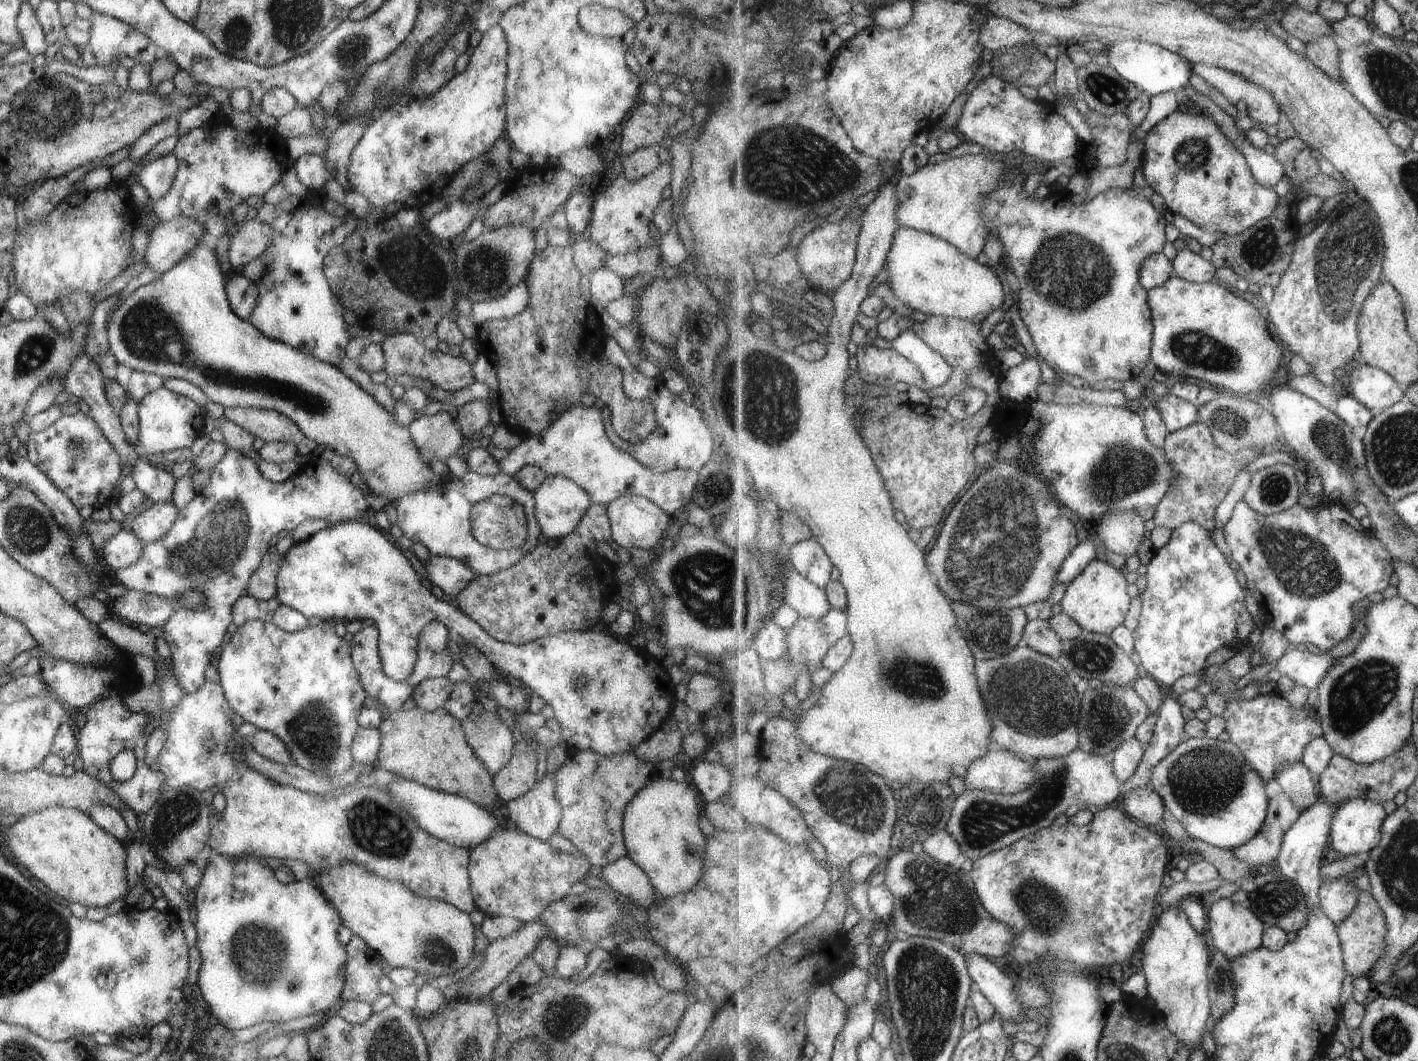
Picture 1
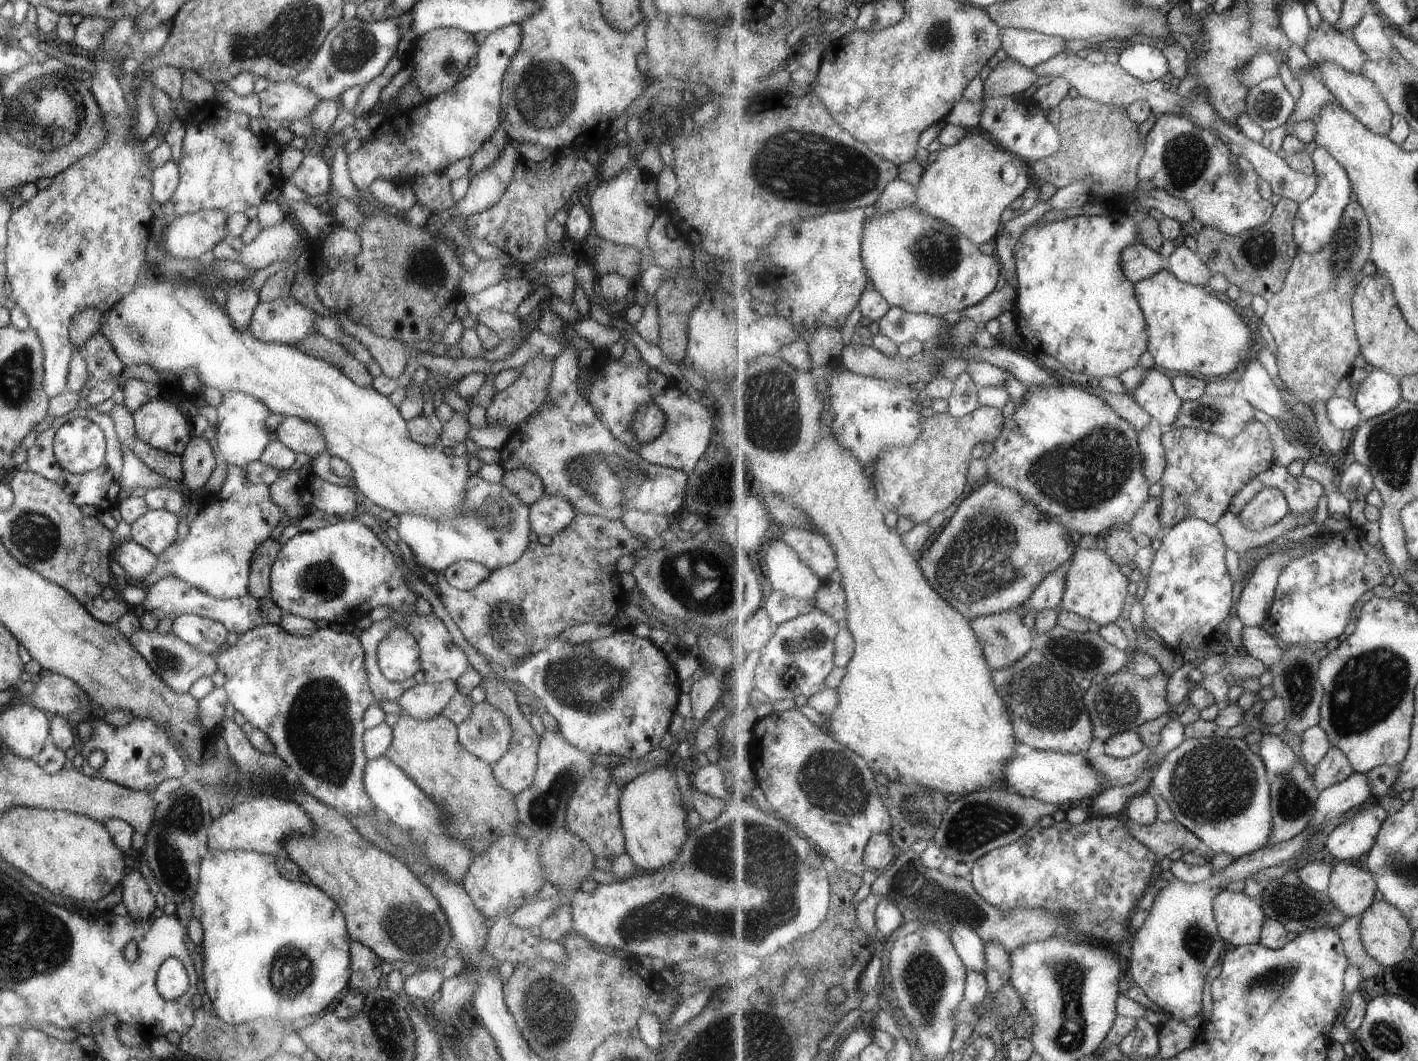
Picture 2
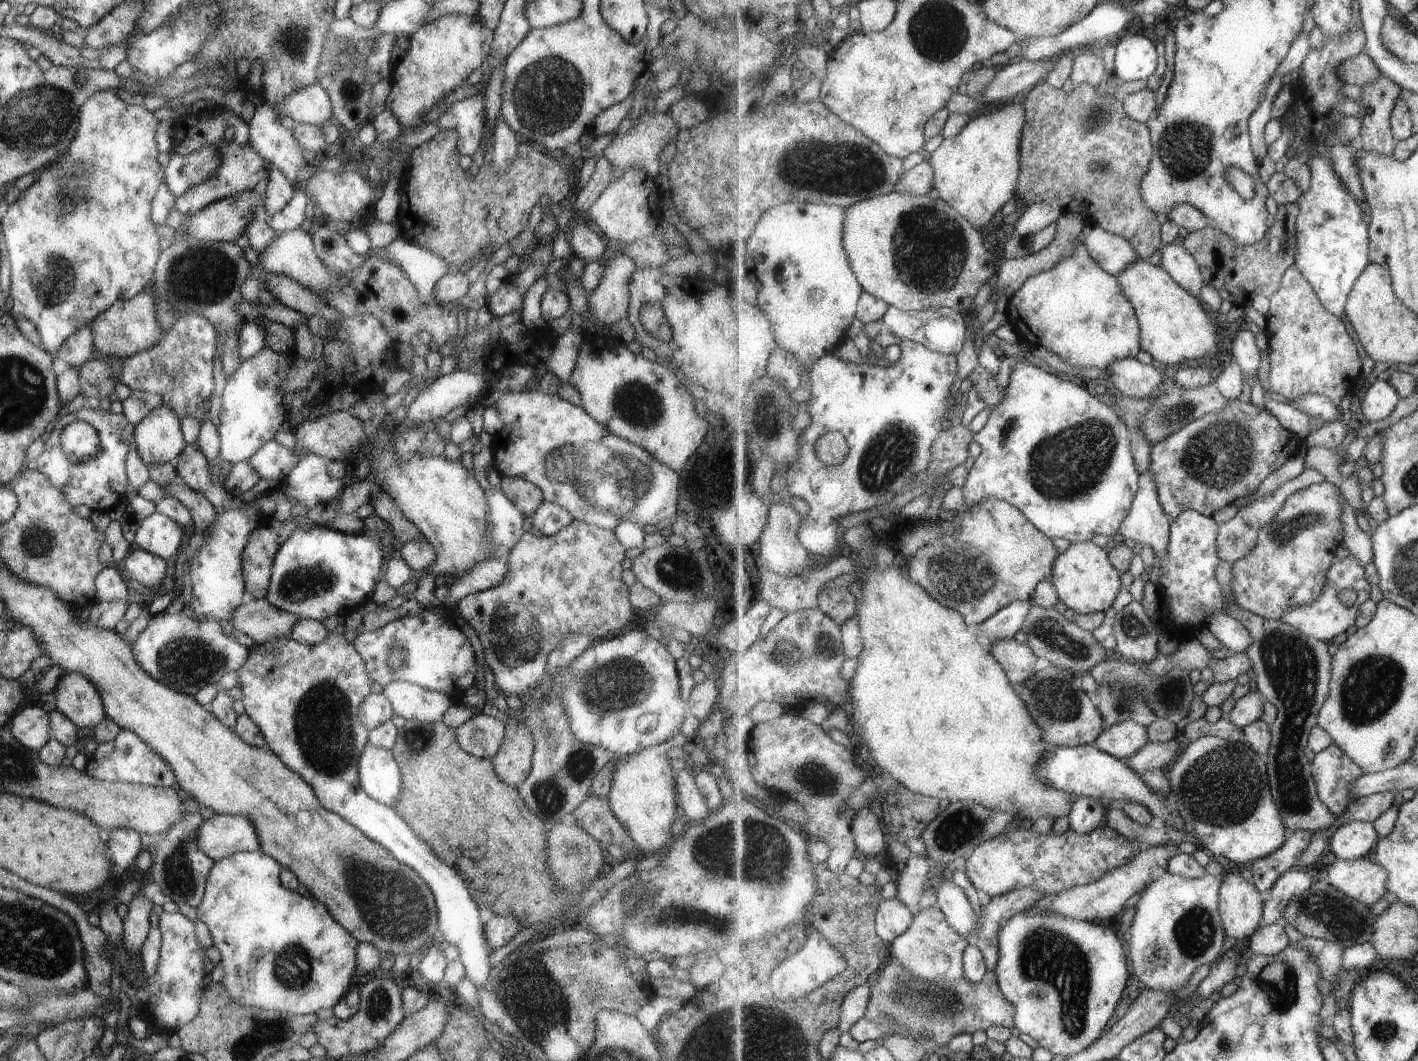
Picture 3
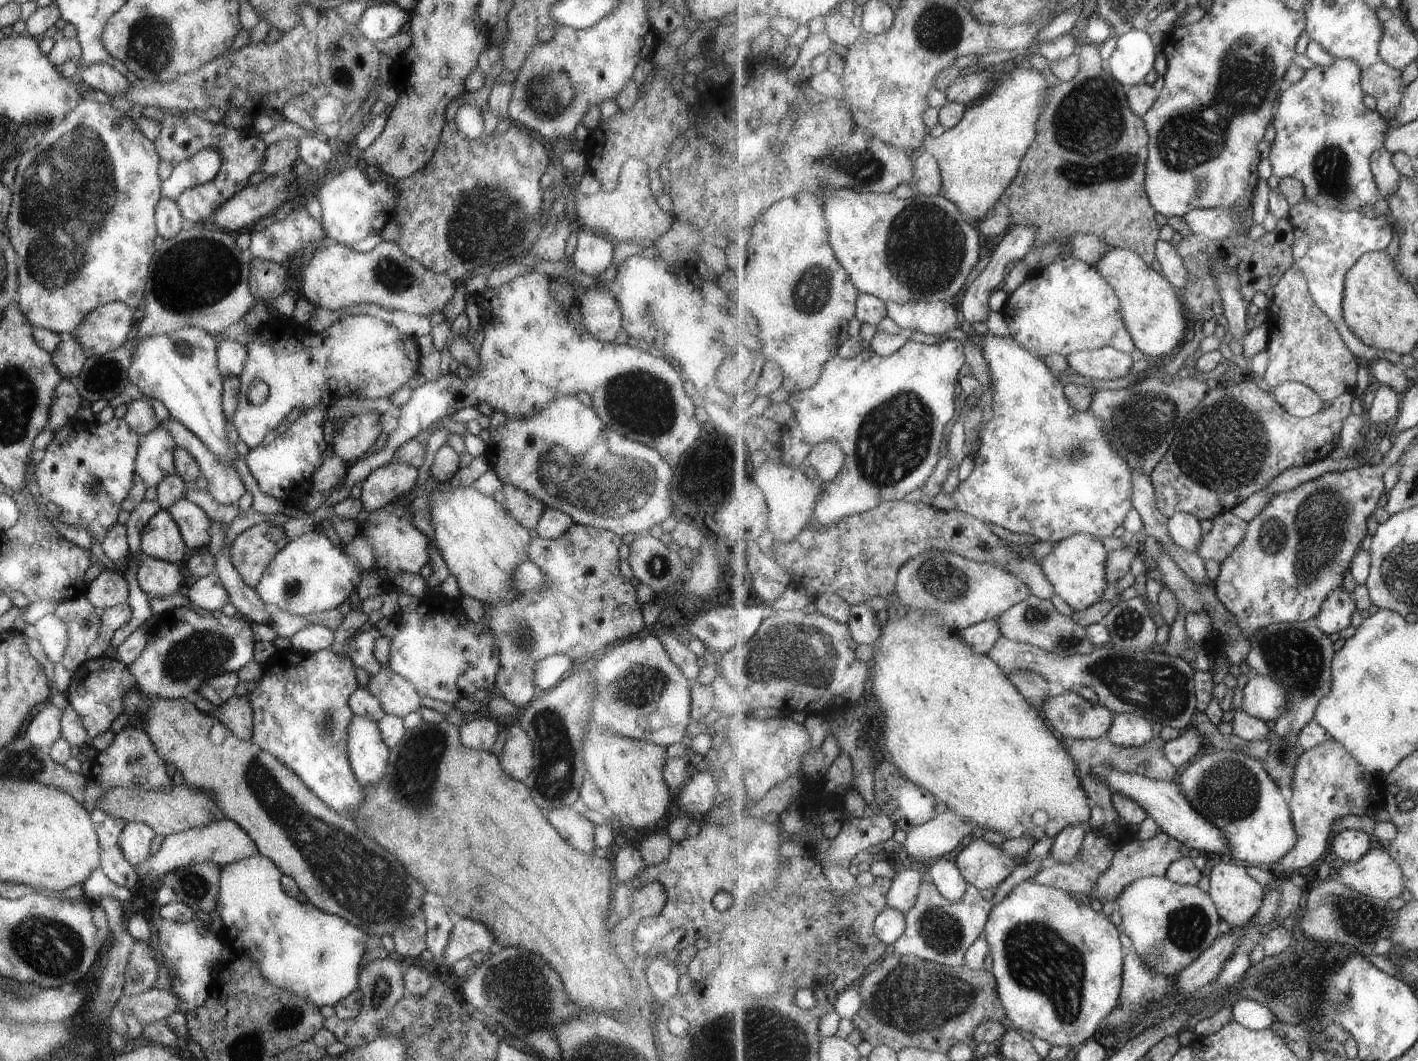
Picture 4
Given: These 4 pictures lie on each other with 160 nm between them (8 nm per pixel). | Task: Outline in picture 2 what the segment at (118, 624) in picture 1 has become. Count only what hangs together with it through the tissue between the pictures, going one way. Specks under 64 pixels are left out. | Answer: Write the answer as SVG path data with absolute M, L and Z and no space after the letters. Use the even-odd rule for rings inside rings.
M138 630L127 638L127 642L132 650L135 650L143 660L150 664L153 674L163 682L163 686L169 688L177 696L187 693L189 686L195 682L195 678L199 678L199 676L211 677L217 671L215 656L195 652L195 648L187 646L185 642L177 640L169 633L161 636L156 631Z

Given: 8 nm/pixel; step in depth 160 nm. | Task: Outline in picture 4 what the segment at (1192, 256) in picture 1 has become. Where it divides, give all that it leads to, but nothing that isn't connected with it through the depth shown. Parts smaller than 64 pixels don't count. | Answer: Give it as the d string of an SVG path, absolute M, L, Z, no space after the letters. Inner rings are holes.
M1161 241L1156 244L1157 261L1162 272L1174 284L1175 288L1182 290L1189 283L1189 272L1178 248L1171 242Z

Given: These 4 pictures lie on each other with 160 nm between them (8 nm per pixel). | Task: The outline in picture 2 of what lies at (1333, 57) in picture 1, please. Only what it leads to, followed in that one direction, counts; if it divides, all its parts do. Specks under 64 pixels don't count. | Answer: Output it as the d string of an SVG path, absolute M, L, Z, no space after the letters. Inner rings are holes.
M1325 62L1325 64L1319 64L1318 67L1321 70L1321 82L1347 112L1351 112L1357 120L1361 120L1375 134L1389 137L1395 115L1389 108L1389 104L1385 102L1383 94L1379 92L1377 84L1373 83L1369 78L1365 78L1362 74L1345 70L1345 68L1341 68L1341 66L1333 64L1333 62Z

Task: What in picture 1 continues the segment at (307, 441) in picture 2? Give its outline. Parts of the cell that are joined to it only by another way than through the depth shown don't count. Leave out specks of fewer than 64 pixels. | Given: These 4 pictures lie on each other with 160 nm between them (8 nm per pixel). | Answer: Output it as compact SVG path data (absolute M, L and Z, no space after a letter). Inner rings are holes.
M223 407L222 417L264 442L286 442L295 446L304 434L286 416L274 410L253 407Z

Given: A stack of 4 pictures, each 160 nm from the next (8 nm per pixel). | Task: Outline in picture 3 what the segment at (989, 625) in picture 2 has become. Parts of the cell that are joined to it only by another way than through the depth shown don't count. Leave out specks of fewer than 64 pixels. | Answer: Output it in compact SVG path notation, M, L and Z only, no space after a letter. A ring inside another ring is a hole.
M999 639L991 645L990 651L1006 669L1010 681L1015 687L1024 685L1035 673L1037 655L1029 644L1019 644L1015 639Z

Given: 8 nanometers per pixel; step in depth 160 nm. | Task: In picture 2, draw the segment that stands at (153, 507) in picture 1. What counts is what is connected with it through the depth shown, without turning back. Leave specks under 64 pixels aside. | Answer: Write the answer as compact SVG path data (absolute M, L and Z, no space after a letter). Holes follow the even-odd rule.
M148 509L131 522L132 542L143 546L151 554L159 554L176 538L178 521L175 513L162 509Z

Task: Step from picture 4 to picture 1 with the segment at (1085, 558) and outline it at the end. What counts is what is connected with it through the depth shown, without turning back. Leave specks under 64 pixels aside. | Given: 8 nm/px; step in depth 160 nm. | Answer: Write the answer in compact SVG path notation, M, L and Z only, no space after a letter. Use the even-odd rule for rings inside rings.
M1095 559L1068 586L1060 602L1062 610L1074 618L1085 631L1110 635L1125 622L1125 616L1131 606L1131 596L1127 592L1129 582L1125 574L1114 564Z

